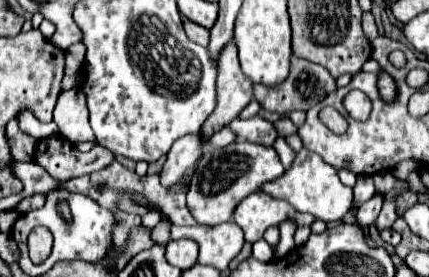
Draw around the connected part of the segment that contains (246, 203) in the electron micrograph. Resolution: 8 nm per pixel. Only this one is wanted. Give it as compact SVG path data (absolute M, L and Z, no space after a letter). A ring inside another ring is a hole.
M261 189L245 197L233 213L233 221L243 229L245 241L249 243L259 241L269 227L277 227L289 219L293 219L297 227L300 227L310 226L316 218L295 211L287 201L273 199Z

